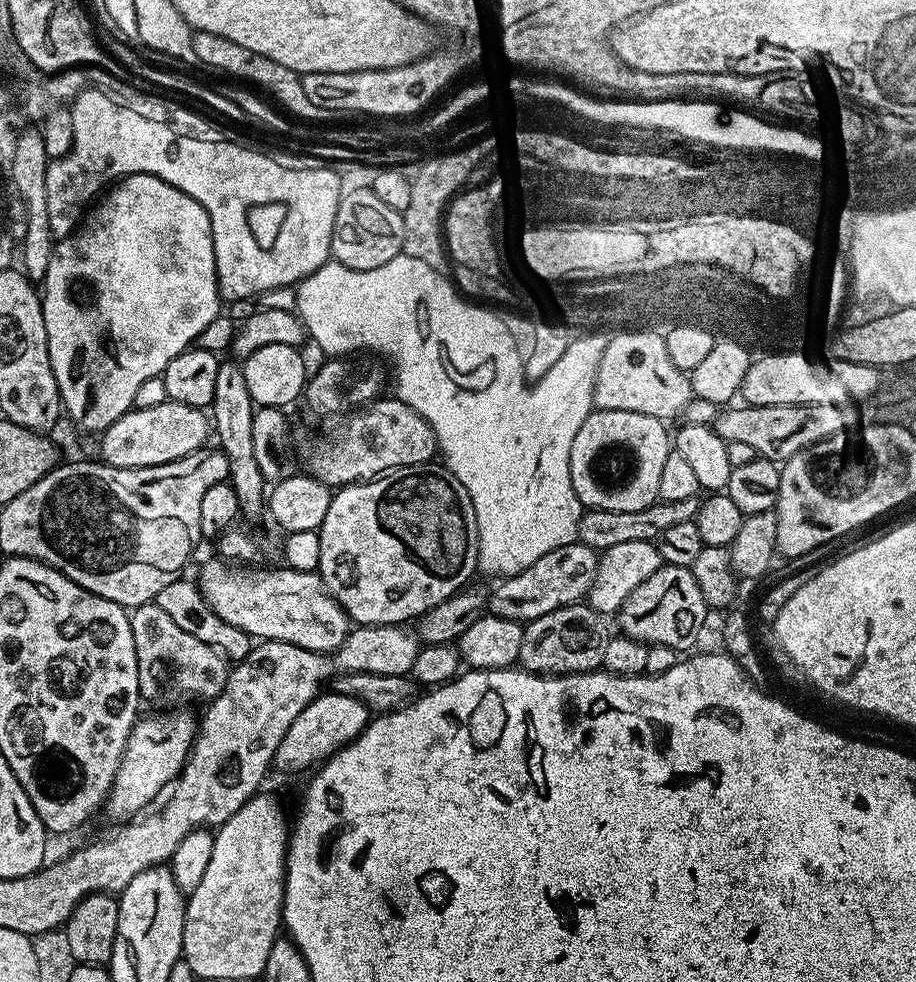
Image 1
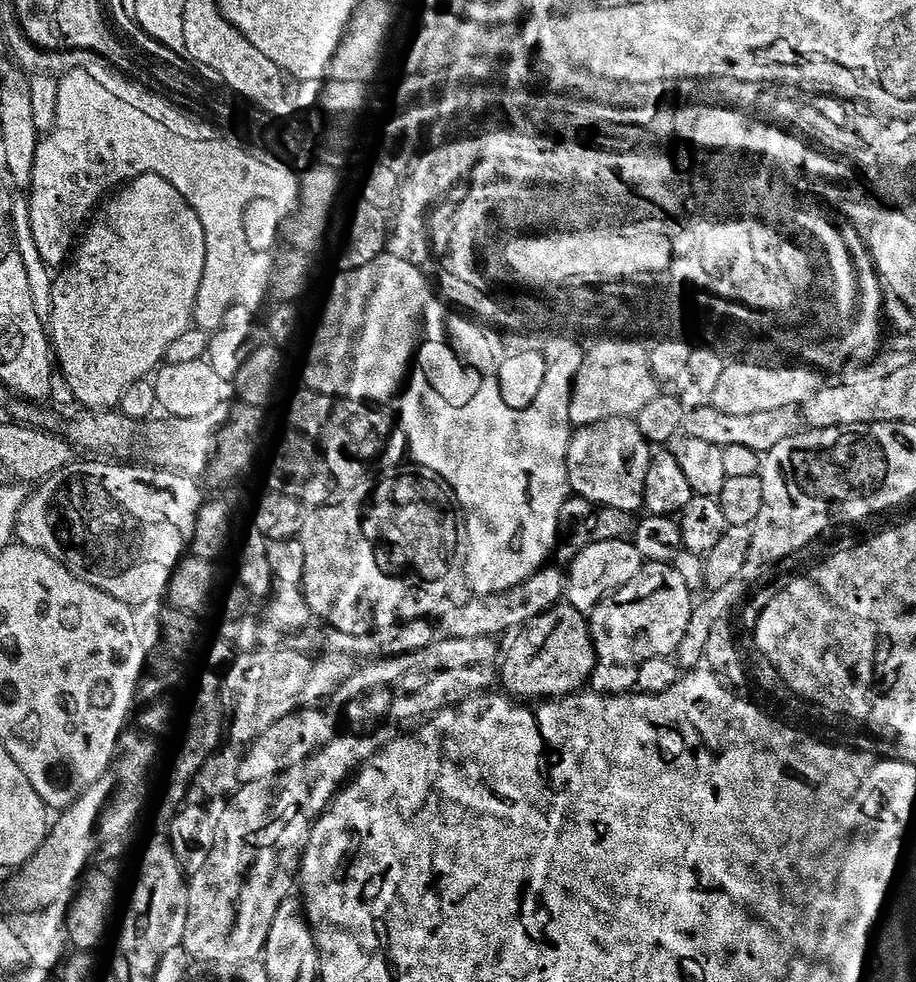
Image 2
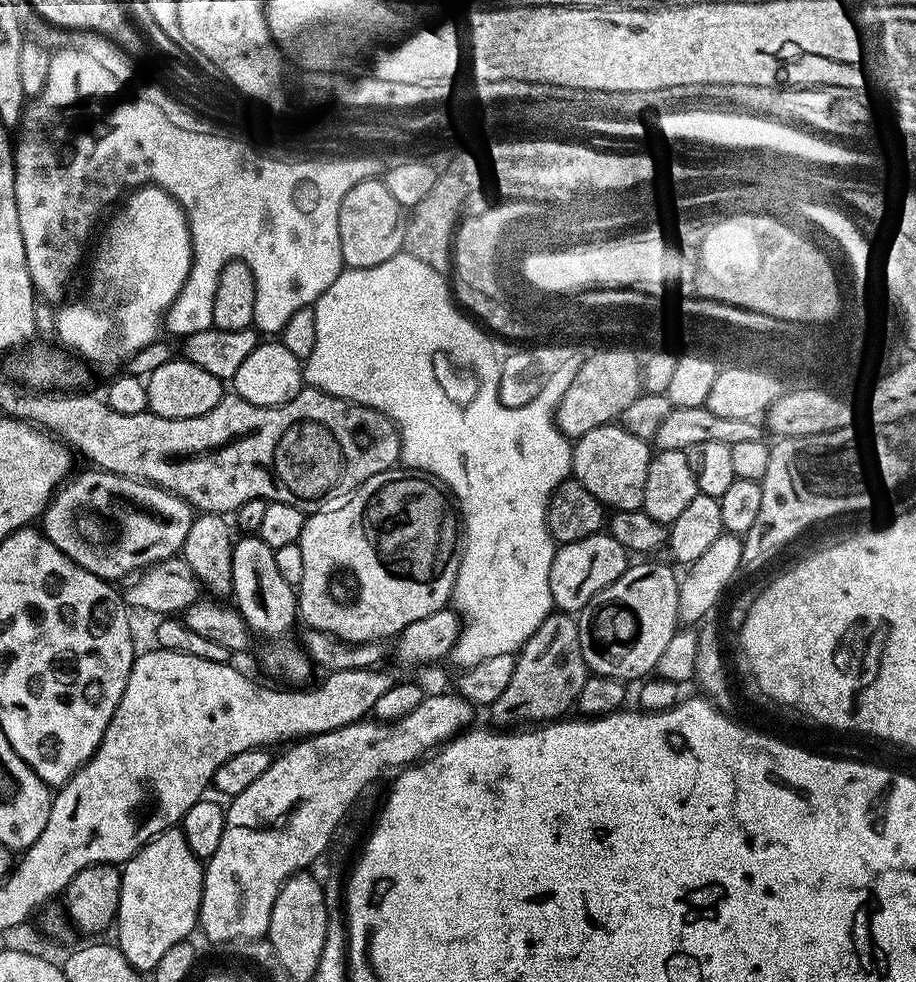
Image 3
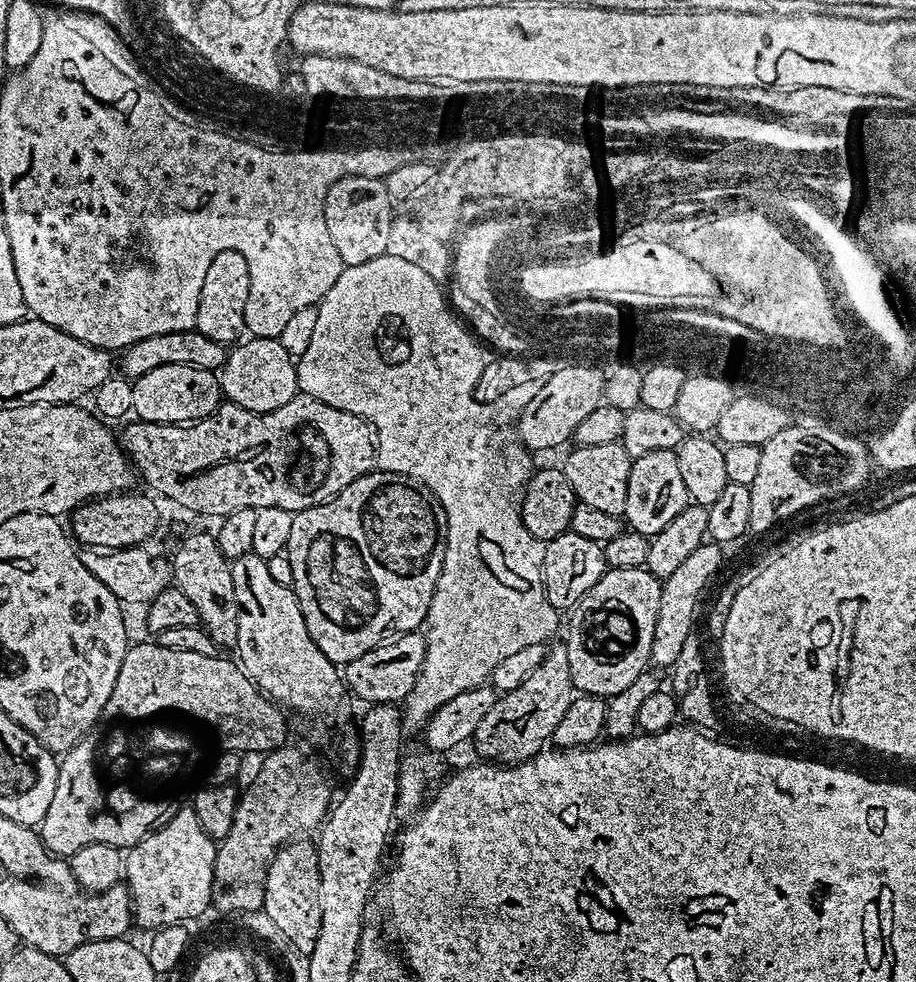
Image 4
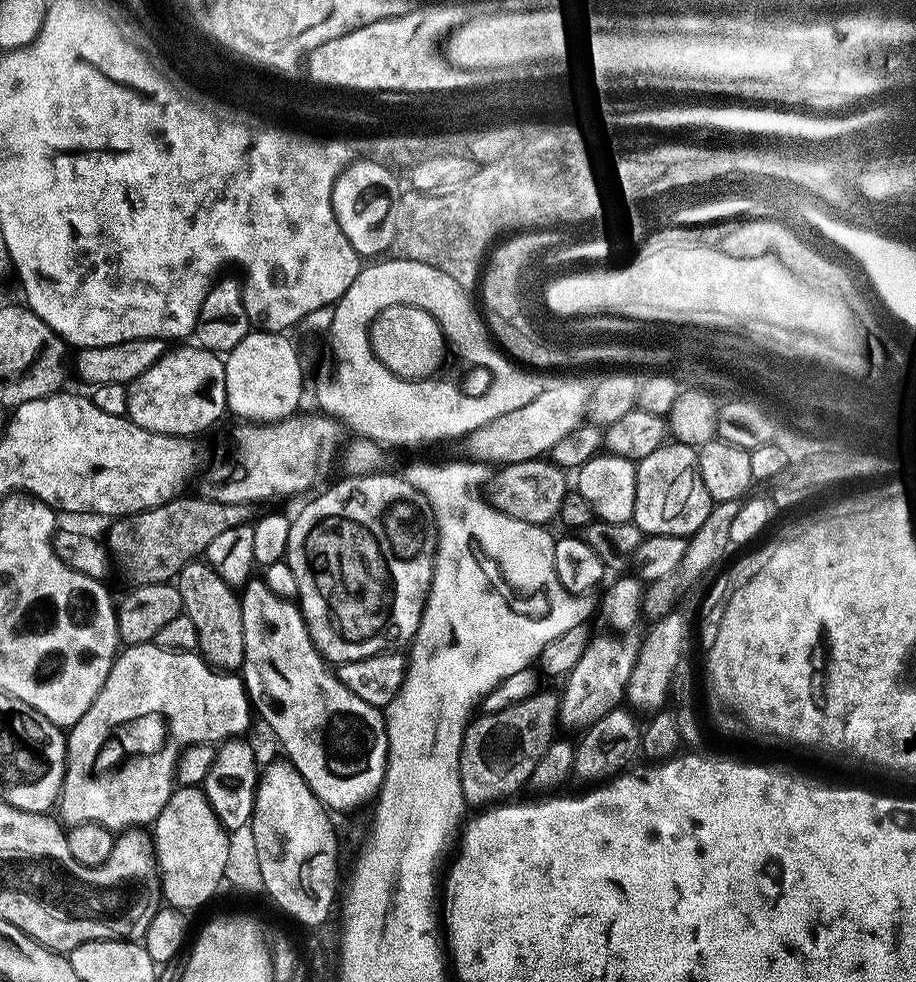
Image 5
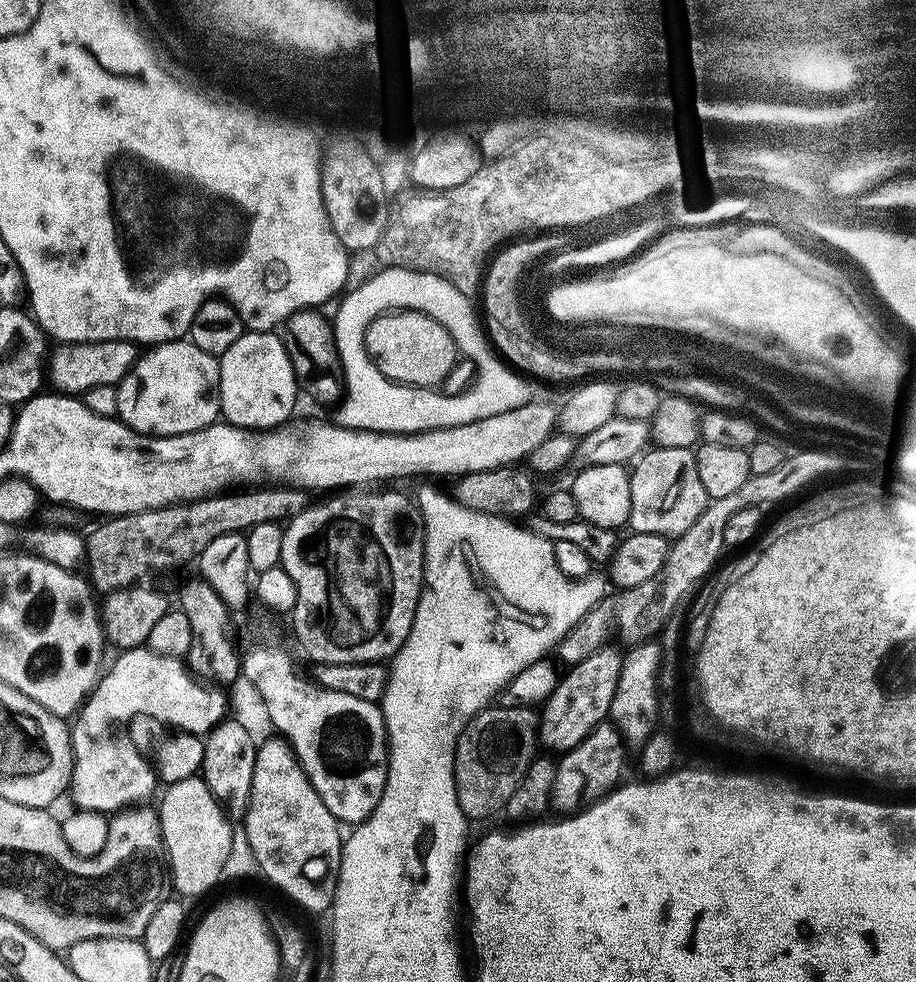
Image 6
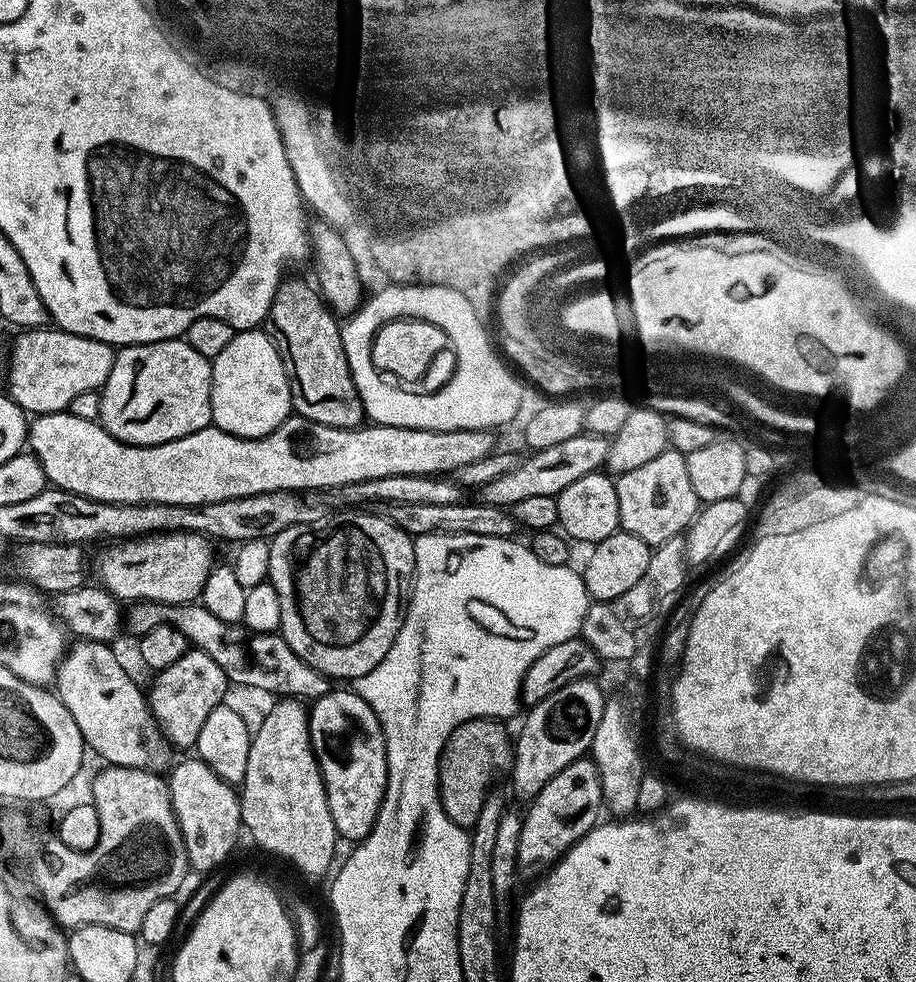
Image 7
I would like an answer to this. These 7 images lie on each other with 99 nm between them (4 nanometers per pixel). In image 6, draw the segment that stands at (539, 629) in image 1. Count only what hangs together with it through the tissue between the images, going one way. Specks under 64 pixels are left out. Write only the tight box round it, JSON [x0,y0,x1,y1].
[456,706,537,822]

